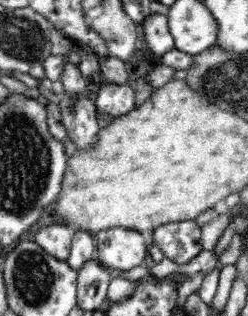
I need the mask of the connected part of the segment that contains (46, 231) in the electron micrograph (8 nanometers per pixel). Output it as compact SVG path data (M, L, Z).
M55 223L41 229L34 229L33 241L42 247L46 253L66 261L71 249L71 241L74 237L74 230L62 223Z

